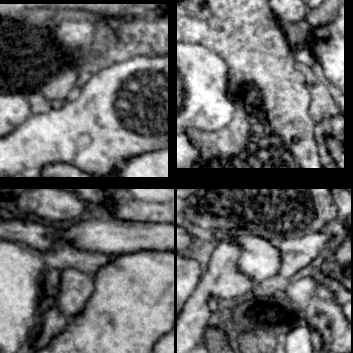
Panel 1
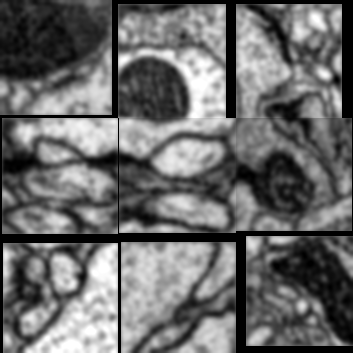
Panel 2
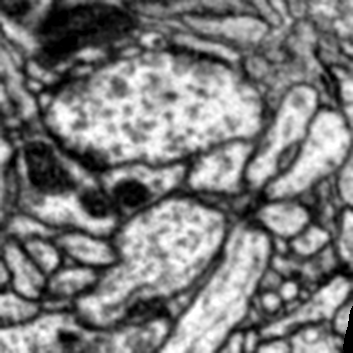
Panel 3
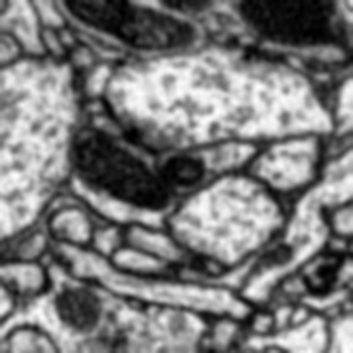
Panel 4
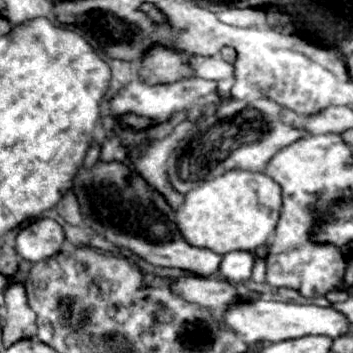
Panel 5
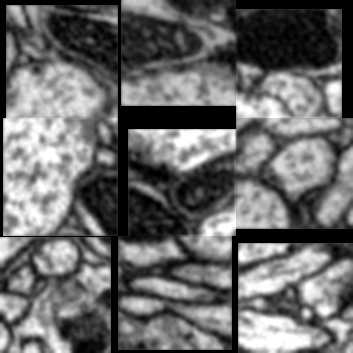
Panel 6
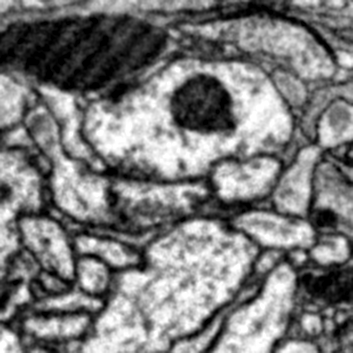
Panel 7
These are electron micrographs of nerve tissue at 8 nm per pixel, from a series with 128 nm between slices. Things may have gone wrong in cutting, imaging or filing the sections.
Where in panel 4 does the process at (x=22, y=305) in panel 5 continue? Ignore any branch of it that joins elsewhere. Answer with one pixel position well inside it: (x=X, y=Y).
(x=26, y=346)

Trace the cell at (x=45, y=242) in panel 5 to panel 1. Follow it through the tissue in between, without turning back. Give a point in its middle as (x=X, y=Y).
(x=76, y=287)

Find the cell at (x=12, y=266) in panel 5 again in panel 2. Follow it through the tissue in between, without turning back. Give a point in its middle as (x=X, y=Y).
(x=35, y=271)

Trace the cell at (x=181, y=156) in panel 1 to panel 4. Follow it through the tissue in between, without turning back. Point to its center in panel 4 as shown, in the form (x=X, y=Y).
(x=285, y=166)

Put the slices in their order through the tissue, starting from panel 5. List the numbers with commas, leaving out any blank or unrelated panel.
5, 6, 4, 3, 7, 2, 1

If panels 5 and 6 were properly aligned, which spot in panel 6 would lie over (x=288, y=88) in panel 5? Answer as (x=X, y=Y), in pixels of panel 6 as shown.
(x=284, y=105)

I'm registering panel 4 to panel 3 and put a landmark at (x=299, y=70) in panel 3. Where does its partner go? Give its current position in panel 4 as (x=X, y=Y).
(x=352, y=69)

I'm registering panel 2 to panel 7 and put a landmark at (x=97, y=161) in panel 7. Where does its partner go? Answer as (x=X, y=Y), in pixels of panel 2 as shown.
(x=62, y=146)

